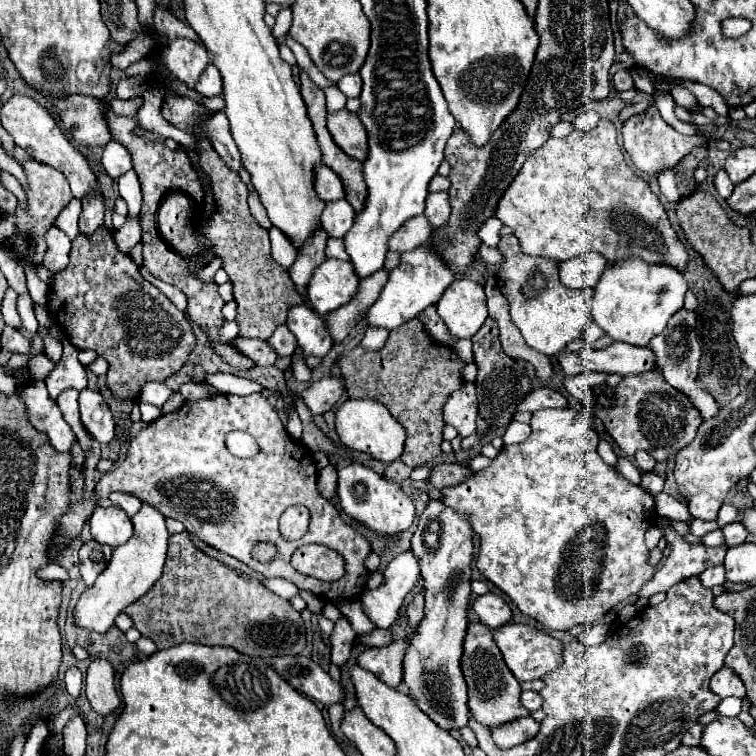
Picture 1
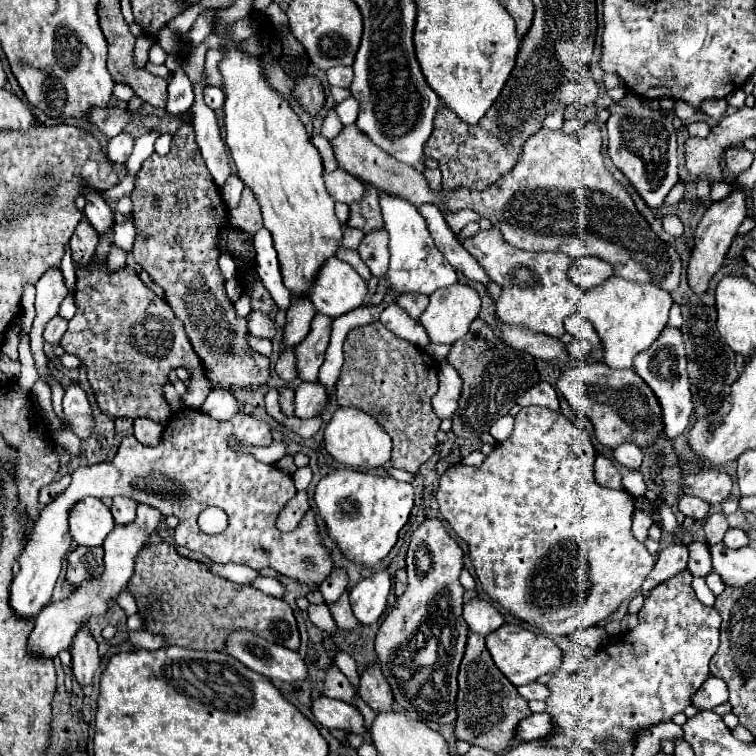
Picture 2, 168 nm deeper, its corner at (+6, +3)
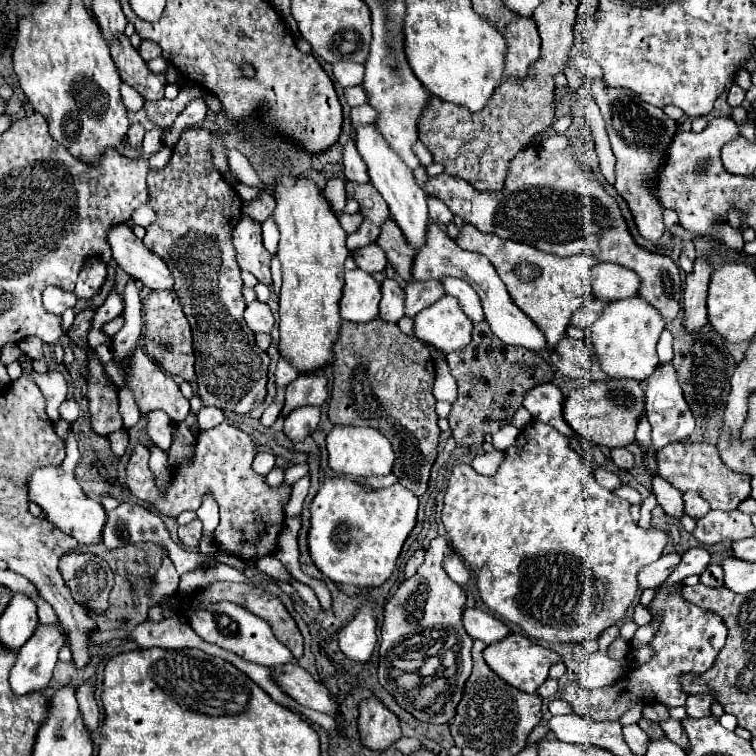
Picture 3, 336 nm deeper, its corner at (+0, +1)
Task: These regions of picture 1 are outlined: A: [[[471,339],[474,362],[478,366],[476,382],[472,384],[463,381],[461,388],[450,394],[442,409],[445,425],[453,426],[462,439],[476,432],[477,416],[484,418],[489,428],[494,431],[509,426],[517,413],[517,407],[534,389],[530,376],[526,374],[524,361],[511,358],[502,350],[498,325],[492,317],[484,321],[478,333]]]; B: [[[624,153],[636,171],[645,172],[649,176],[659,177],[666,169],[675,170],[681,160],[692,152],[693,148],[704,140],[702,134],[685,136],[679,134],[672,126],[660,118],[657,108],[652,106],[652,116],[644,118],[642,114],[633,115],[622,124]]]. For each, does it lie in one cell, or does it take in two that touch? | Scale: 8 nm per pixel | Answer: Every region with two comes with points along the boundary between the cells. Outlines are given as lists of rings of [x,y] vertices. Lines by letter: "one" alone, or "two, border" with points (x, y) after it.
A: two, border (475, 384), (476, 400), (477, 415)
B: one

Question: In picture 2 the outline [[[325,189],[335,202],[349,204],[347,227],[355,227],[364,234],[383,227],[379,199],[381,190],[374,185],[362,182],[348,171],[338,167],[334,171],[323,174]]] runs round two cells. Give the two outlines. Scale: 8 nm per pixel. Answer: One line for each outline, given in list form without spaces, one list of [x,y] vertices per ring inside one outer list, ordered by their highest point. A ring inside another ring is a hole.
[[[338,167],[334,171],[323,174],[325,189],[335,202],[350,204],[361,199],[364,194],[364,184],[358,177]]]
[[[363,182],[364,194],[358,201],[349,204],[349,218],[347,227],[355,227],[357,230],[364,231],[364,234],[371,233],[372,230],[383,227],[379,199],[381,190],[376,189],[374,185]]]

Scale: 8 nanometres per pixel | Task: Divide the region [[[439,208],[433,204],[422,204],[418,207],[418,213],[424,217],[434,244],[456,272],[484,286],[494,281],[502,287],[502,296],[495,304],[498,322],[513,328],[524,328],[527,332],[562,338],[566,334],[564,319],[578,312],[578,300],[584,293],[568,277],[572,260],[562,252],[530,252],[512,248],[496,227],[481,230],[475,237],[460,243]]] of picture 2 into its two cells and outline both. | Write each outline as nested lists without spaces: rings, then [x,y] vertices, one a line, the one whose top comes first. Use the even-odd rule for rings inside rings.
[[[422,204],[418,207],[418,213],[424,217],[434,244],[456,272],[463,273],[468,280],[487,286],[491,282],[490,277],[475,258],[464,249],[462,243],[456,239],[456,234],[448,226],[445,215],[439,211],[439,208],[433,204]]]
[[[496,227],[464,239],[462,246],[484,268],[491,281],[502,287],[502,296],[495,304],[498,322],[556,339],[566,334],[564,319],[578,312],[578,300],[584,291],[568,277],[572,260],[565,253],[512,248]]]

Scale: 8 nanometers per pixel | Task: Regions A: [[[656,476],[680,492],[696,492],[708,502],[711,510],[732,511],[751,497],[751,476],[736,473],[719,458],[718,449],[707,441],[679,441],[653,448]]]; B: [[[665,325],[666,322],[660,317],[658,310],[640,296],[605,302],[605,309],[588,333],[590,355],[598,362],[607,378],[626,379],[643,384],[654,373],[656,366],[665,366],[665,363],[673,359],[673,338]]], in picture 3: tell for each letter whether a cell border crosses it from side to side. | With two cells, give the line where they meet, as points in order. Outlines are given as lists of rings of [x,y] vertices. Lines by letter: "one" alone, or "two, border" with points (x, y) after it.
A: one
B: two, border (664, 327), (655, 342), (658, 365)

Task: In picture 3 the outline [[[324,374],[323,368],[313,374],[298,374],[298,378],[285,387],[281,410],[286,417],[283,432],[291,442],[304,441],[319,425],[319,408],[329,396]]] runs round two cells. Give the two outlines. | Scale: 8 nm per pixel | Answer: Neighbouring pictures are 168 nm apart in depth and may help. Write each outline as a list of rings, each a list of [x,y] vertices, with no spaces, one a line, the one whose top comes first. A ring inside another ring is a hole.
[[[320,368],[313,374],[299,375],[298,378],[285,387],[284,407],[281,413],[284,417],[291,415],[291,411],[304,406],[320,406],[326,401],[328,395],[327,377],[324,369]]]
[[[304,406],[291,411],[291,415],[286,417],[284,421],[284,435],[291,442],[304,441],[317,429],[321,417],[320,412],[318,406]]]

